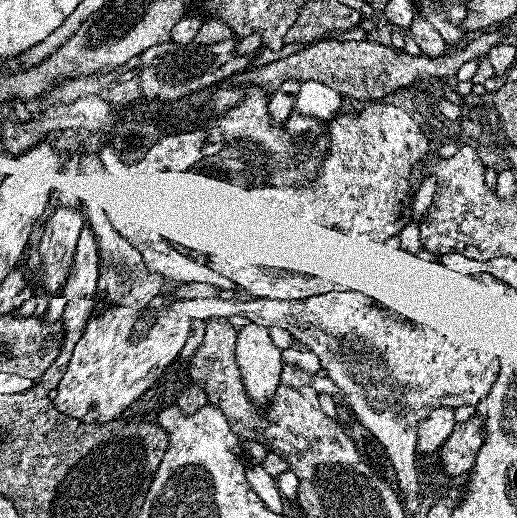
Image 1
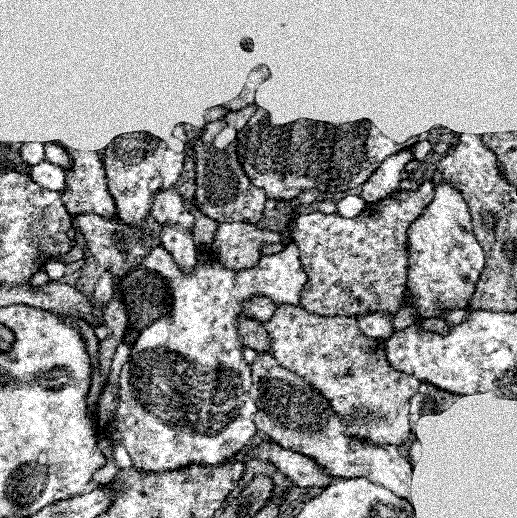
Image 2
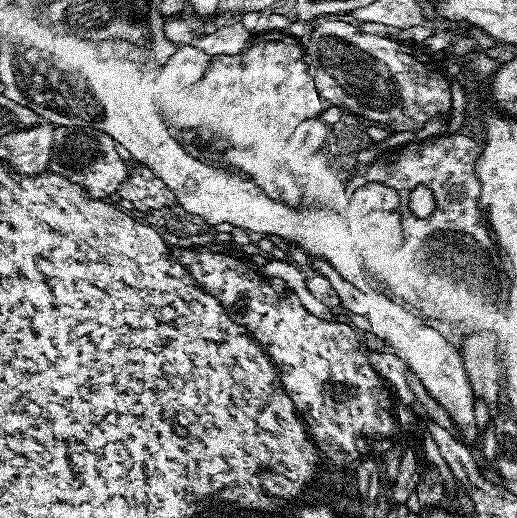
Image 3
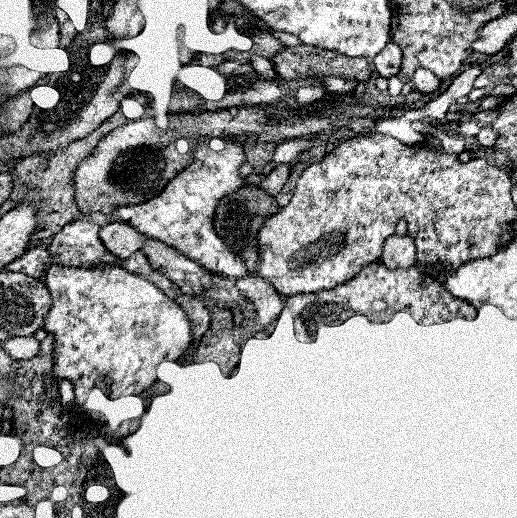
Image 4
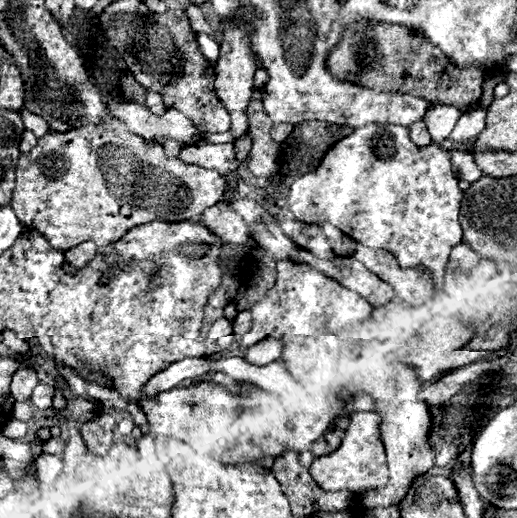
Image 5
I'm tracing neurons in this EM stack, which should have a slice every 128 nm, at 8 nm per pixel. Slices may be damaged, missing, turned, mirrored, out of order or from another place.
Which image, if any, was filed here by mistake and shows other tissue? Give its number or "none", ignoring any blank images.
3

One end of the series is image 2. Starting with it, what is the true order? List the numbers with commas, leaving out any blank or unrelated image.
2, 5, 4, 1

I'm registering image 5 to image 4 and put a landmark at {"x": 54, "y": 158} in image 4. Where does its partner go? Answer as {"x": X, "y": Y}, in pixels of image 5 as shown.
{"x": 486, "y": 364}

